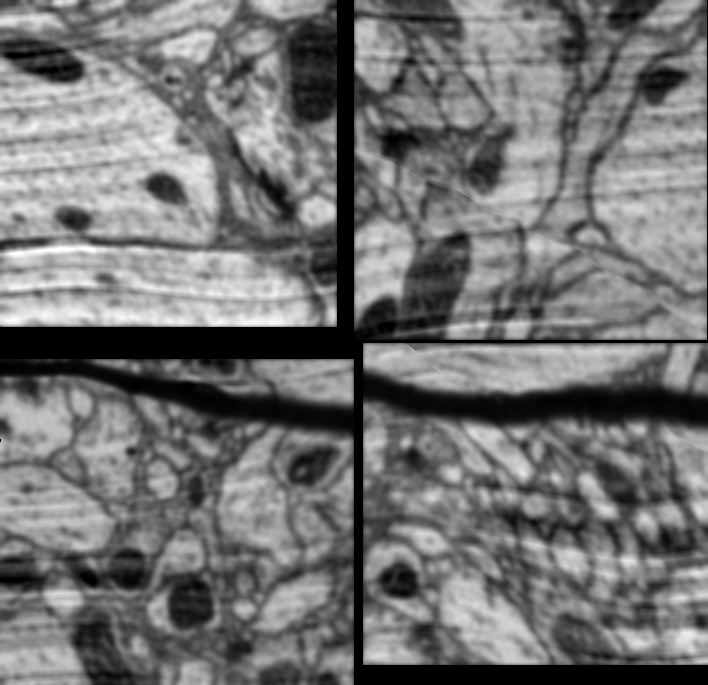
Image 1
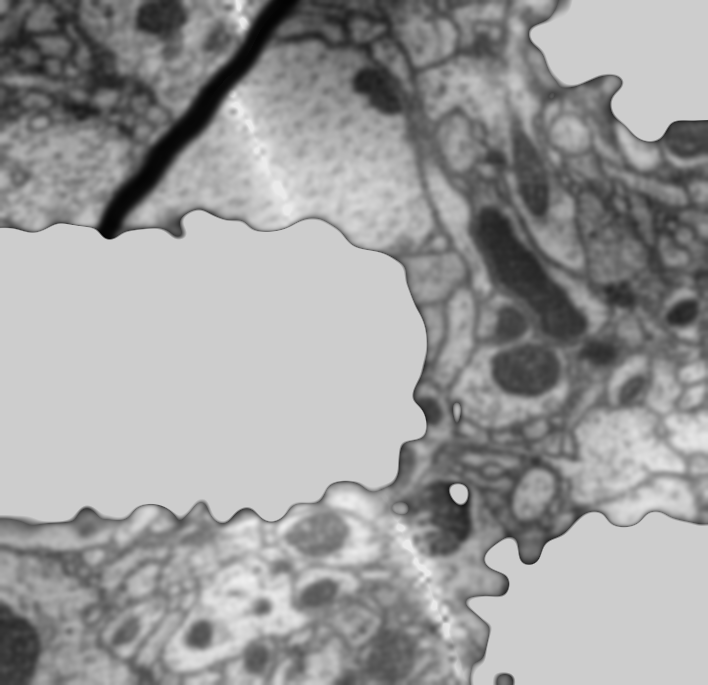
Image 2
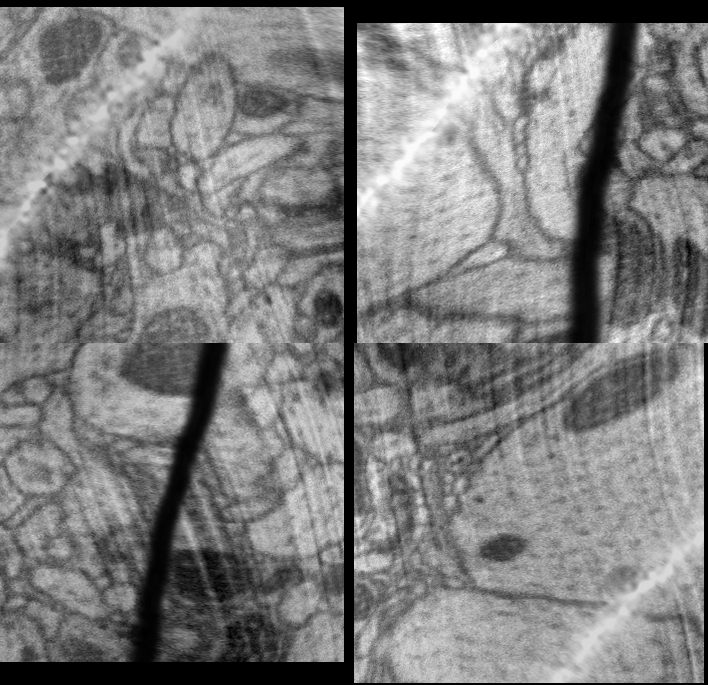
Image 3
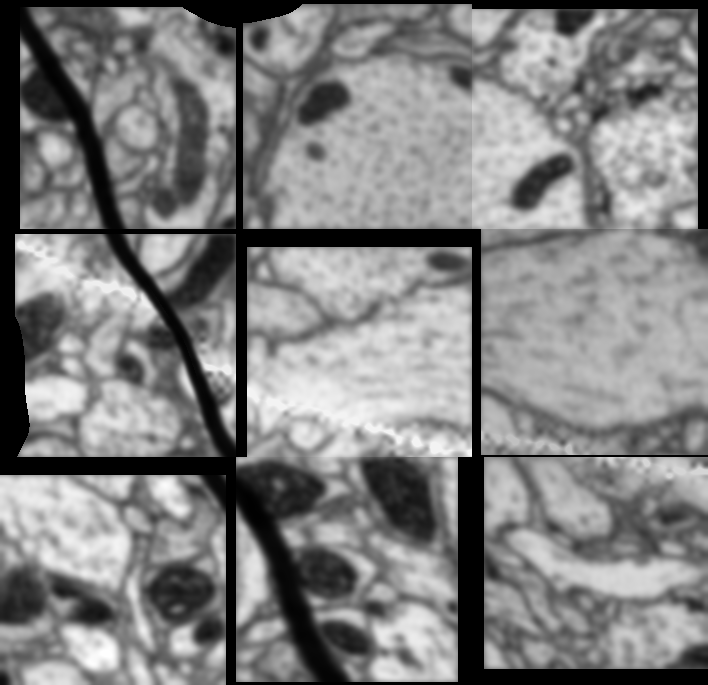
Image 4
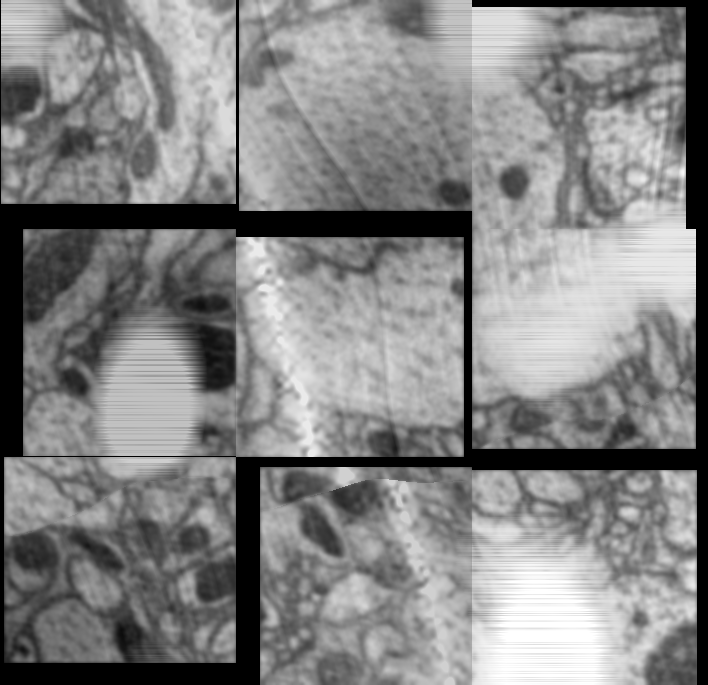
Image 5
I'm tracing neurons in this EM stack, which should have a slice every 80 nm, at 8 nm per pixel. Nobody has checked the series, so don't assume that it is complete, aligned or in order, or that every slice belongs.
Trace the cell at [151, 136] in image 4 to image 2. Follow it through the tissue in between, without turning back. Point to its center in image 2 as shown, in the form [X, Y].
[570, 133]

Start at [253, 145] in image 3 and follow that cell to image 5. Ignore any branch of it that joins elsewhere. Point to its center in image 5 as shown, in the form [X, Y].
[498, 532]

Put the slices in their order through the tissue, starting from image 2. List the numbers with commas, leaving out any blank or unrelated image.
2, 4, 5, 1, 3

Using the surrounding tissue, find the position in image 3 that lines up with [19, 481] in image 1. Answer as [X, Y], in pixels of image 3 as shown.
[338, 485]

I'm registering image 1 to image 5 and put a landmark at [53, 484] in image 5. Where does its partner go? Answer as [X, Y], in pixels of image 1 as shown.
[107, 507]

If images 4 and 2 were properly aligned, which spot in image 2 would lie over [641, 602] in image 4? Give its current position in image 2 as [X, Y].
[39, 552]

